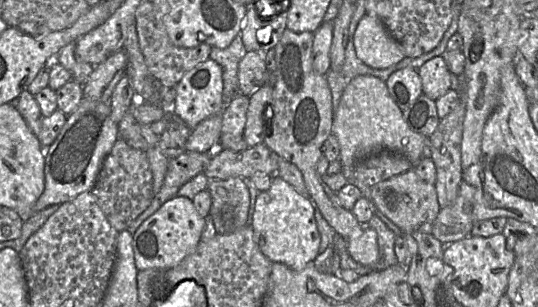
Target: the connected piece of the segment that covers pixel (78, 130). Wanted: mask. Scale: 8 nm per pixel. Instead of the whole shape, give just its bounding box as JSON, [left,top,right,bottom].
[34,98,119,212]

